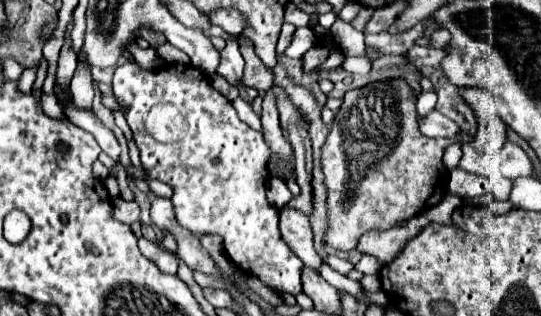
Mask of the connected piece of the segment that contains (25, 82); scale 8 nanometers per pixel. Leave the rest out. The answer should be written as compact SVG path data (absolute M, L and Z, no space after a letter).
M34 66L34 68L28 68L28 70L24 70L22 78L18 80L18 84L20 84L22 92L30 92L30 88L32 88L32 84L34 84L34 80L36 80L36 70L38 70L38 66Z

